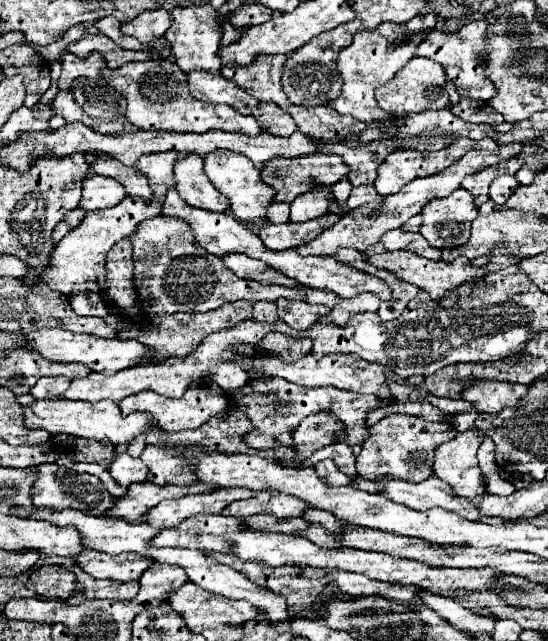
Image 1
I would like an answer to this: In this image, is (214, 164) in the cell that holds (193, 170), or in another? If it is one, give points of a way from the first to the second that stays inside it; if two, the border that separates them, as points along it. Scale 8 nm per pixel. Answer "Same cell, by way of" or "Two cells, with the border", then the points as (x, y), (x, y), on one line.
Two cells, with the border (202, 156), (203, 169), (207, 177), (213, 182), (217, 191), (229, 200), (227, 211)

